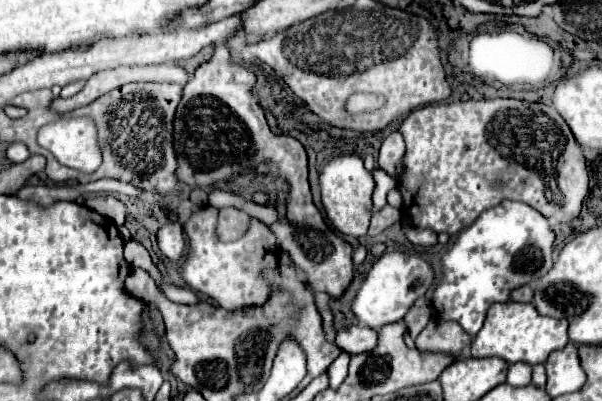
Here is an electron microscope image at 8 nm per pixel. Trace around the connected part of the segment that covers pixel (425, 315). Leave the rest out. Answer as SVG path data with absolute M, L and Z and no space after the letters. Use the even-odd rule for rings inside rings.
M419 298L407 312L407 316L403 318L407 322L407 328L409 328L409 336L415 340L417 334L425 328L425 324L431 320L433 316L433 310L431 310L431 304L427 298Z

